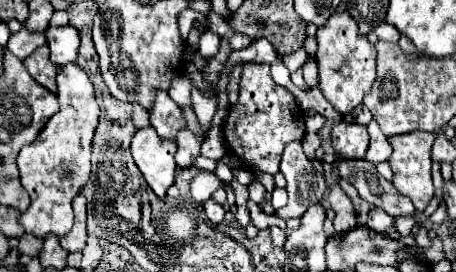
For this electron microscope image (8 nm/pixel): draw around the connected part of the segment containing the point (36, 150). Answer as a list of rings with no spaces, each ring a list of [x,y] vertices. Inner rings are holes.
[[[66,64],[58,72],[58,100],[60,110],[46,122],[36,142],[24,146],[18,154],[20,180],[30,194],[30,208],[20,216],[20,224],[26,232],[44,238],[46,234],[64,236],[74,224],[72,198],[76,198],[92,172],[92,138],[98,126],[100,106],[96,102],[94,84],[88,74],[76,64]]]

